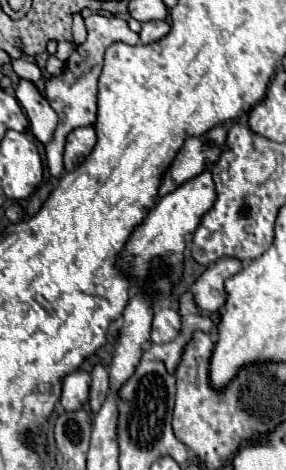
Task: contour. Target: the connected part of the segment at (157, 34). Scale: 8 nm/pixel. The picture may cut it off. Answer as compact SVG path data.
M148 21L148 23L142 23L140 39L142 43L154 43L162 39L168 31L170 31L170 25L166 21Z

